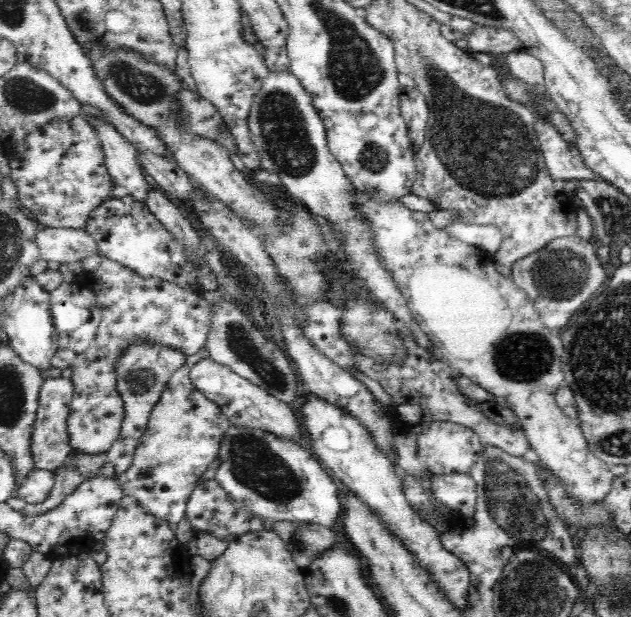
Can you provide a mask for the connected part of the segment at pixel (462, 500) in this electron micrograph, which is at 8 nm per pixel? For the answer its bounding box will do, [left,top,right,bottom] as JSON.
[430,474,477,518]

